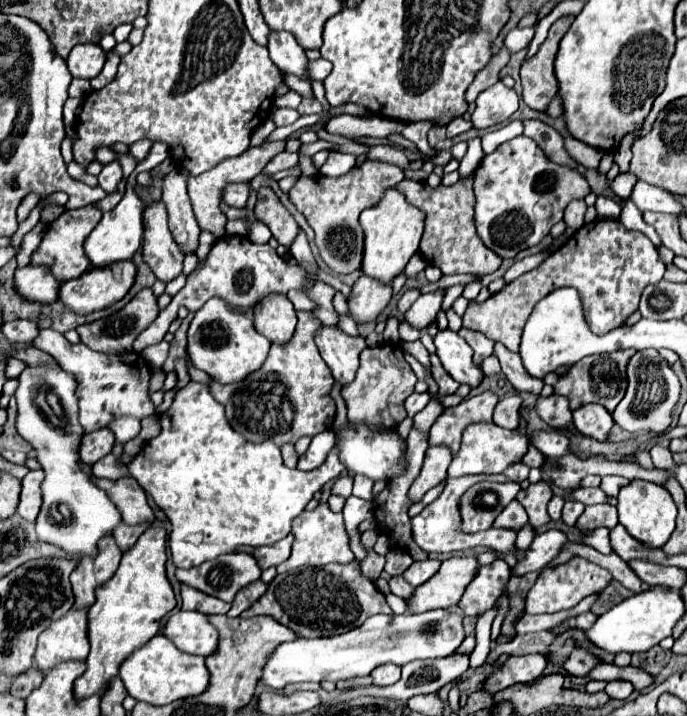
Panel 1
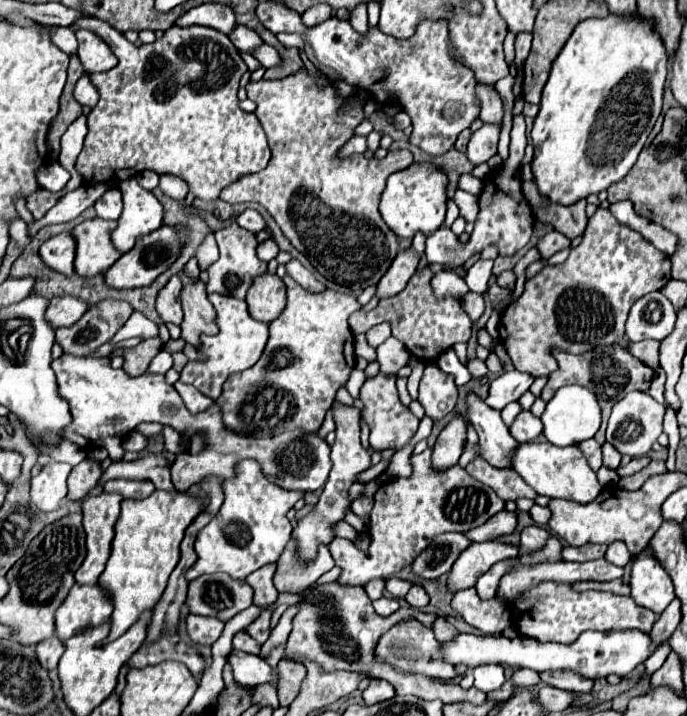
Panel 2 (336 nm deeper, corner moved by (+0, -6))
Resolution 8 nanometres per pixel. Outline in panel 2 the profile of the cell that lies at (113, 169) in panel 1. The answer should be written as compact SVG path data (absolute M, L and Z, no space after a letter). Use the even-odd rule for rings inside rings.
M118 188L106 190L94 204L98 218L104 220L118 220L122 214L122 194Z

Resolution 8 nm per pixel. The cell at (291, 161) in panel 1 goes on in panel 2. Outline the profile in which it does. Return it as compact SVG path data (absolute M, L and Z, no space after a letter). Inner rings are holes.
M252 208L244 210L244 212L238 216L238 220L236 220L236 222L238 222L242 228L250 230L250 232L260 232L260 230L264 230L264 228L266 228L264 218L262 218L256 210L252 210Z

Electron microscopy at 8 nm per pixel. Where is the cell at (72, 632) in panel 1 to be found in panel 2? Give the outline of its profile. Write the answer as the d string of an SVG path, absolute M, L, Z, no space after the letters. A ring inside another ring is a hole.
M74 584L62 606L56 610L56 634L60 640L98 626L110 618L110 602L106 602L106 590L98 584L82 586Z

